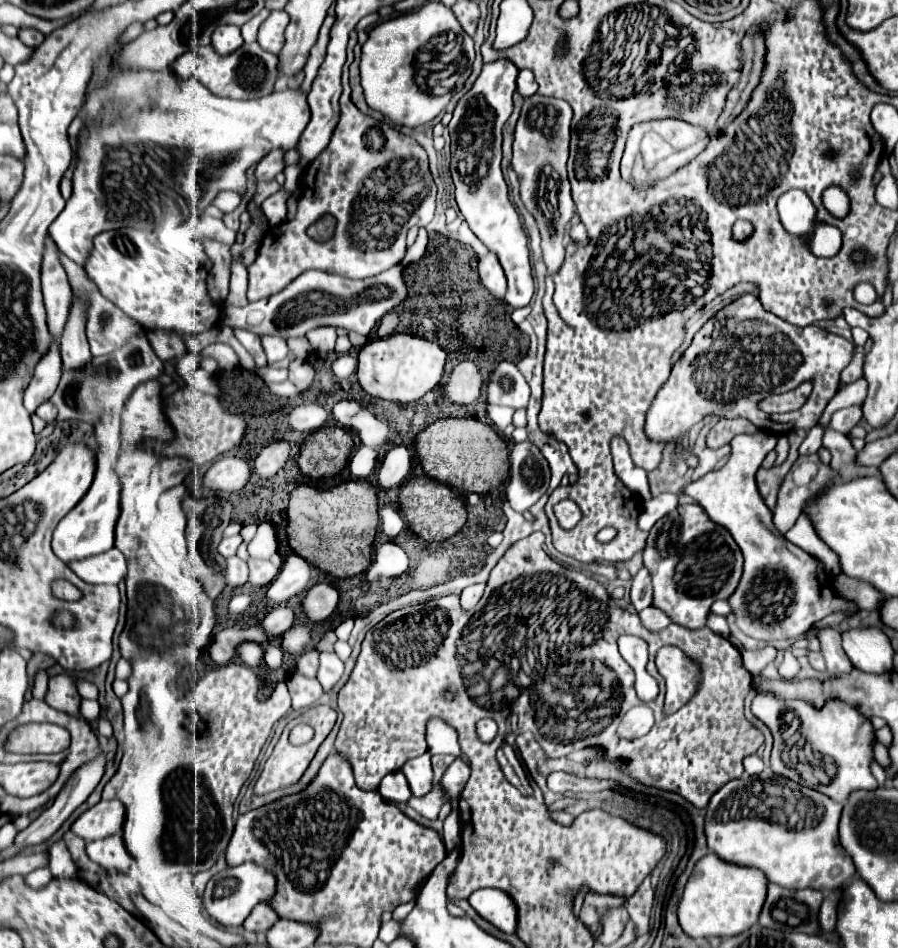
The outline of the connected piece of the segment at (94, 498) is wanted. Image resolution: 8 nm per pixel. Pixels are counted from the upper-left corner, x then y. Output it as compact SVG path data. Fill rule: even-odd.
M103 415L103 421L95 427L95 435L97 441L101 445L101 451L97 453L97 471L95 471L95 479L91 483L91 489L85 493L85 497L59 521L59 525L53 531L53 553L69 563L75 559L85 559L97 553L103 553L107 549L113 547L115 541L115 523L119 517L119 479L113 471L115 467L115 459L119 453L119 421L115 415Z

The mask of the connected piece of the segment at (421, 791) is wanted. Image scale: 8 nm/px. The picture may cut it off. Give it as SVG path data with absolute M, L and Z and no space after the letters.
M429 753L407 761L401 768L411 787L413 795L422 797L427 795L433 789L433 769L431 769L431 761L429 761Z

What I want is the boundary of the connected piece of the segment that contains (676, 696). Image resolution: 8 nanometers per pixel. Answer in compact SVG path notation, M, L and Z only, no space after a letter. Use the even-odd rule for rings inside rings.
M677 647L661 649L655 657L655 665L667 685L665 713L675 713L695 693L699 667L695 667L695 663L691 663L691 659L687 659L687 655Z

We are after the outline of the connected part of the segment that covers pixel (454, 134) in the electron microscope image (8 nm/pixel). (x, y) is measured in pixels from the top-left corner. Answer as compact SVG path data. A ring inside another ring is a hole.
M507 59L485 63L481 75L473 83L453 111L449 123L451 133L451 175L455 181L455 197L461 209L461 215L469 223L471 231L499 255L501 267L507 275L507 295L505 301L513 307L525 307L533 297L533 277L529 265L529 247L527 235L519 221L515 207L509 201L509 189L501 173L501 133L503 125L513 113L513 93L515 79L519 71Z

